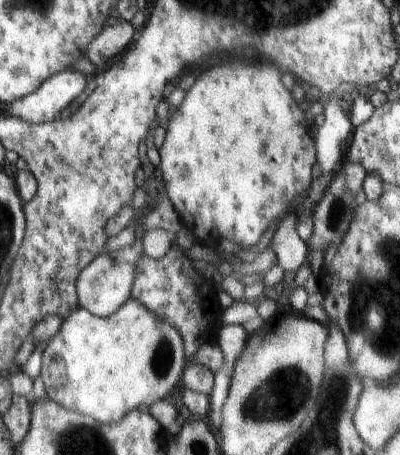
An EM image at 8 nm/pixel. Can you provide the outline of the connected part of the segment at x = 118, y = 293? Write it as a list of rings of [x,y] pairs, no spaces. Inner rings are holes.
[[[135,240],[131,245],[117,249],[114,252],[100,253],[96,260],[92,260],[86,268],[82,269],[76,281],[77,297],[79,298],[79,306],[88,309],[99,317],[109,317],[115,314],[124,303],[132,296],[133,285],[136,284],[137,267],[143,256],[143,244],[140,240]]]

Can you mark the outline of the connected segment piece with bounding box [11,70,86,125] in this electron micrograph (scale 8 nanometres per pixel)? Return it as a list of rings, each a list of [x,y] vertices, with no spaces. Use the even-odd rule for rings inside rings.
[[[66,70],[60,72],[60,76],[52,76],[52,80],[45,81],[35,93],[15,100],[11,115],[33,125],[52,122],[63,108],[83,94],[85,76],[76,70]]]

